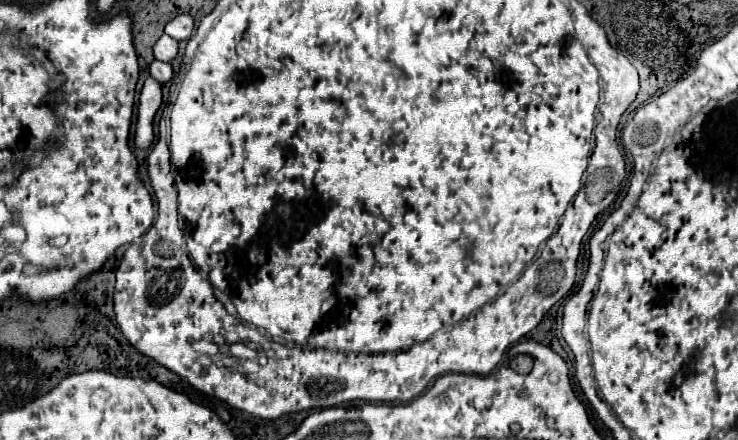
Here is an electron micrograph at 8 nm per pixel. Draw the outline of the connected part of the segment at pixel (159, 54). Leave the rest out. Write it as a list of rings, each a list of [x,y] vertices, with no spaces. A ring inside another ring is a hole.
[[[166,34],[160,36],[160,40],[154,44],[154,58],[162,62],[172,62],[178,56],[178,42]]]

